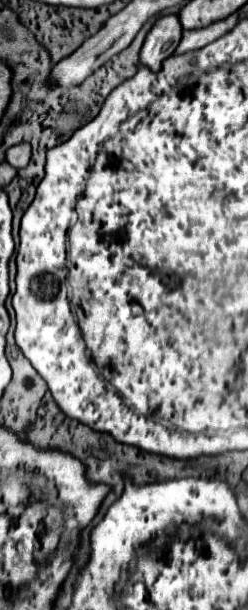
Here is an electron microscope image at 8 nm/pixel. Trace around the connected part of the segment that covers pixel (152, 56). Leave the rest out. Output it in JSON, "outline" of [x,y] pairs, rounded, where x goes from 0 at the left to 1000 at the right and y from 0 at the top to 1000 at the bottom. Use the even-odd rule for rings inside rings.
{"outline":[[[657,26],[625,36],[625,43],[609,46],[609,52],[585,62],[585,72],[569,79],[560,98],[577,108],[593,108],[601,115],[633,118],[657,105],[657,98],[673,98],[722,66],[730,66],[738,49],[722,46],[722,30],[714,26]]]}

